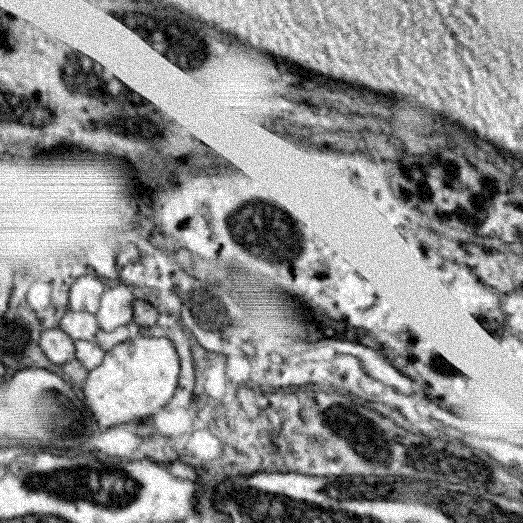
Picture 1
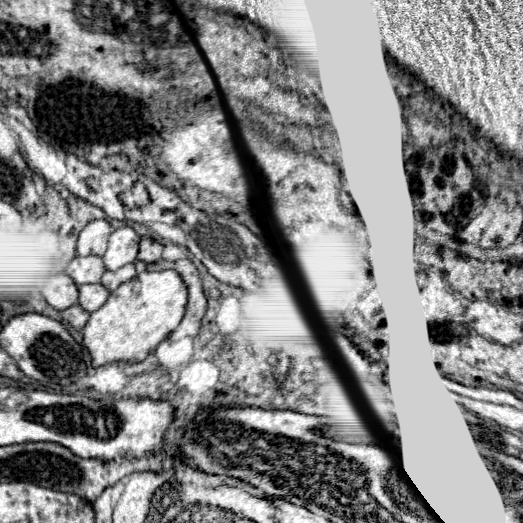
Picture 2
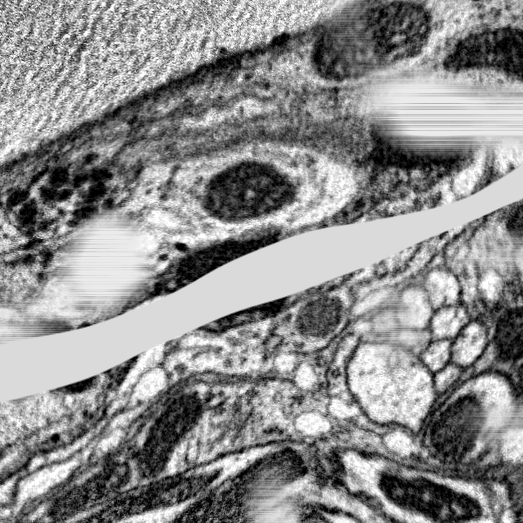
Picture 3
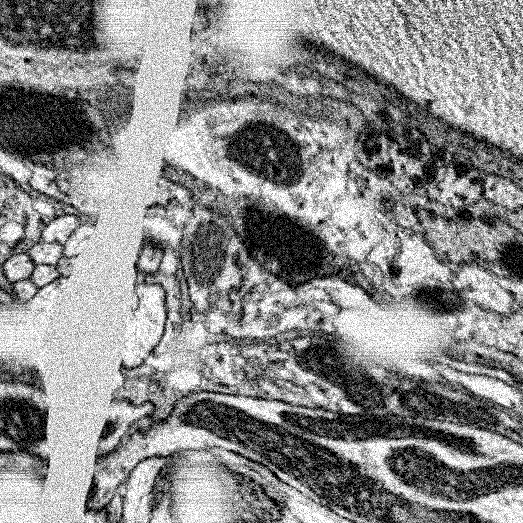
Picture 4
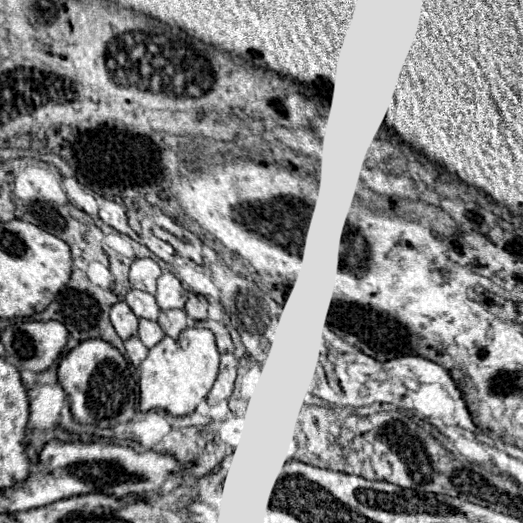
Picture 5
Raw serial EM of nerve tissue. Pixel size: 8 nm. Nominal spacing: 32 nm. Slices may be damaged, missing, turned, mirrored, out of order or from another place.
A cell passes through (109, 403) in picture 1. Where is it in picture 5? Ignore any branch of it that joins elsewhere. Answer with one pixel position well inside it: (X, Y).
(178, 376)

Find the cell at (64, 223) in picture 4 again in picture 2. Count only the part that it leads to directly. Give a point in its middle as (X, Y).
(94, 237)

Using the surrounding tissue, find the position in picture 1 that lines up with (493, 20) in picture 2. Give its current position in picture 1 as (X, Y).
(475, 31)

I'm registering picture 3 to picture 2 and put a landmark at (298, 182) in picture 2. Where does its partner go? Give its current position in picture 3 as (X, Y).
(179, 181)

